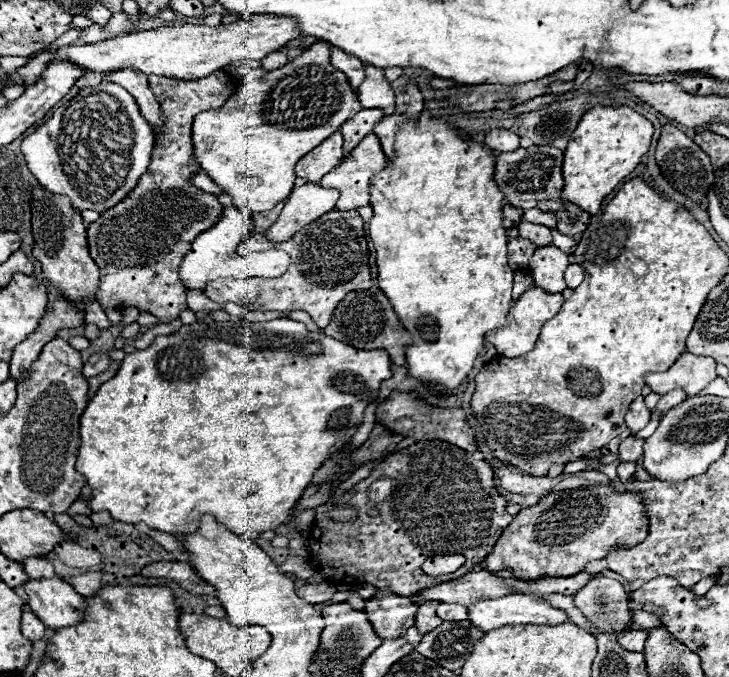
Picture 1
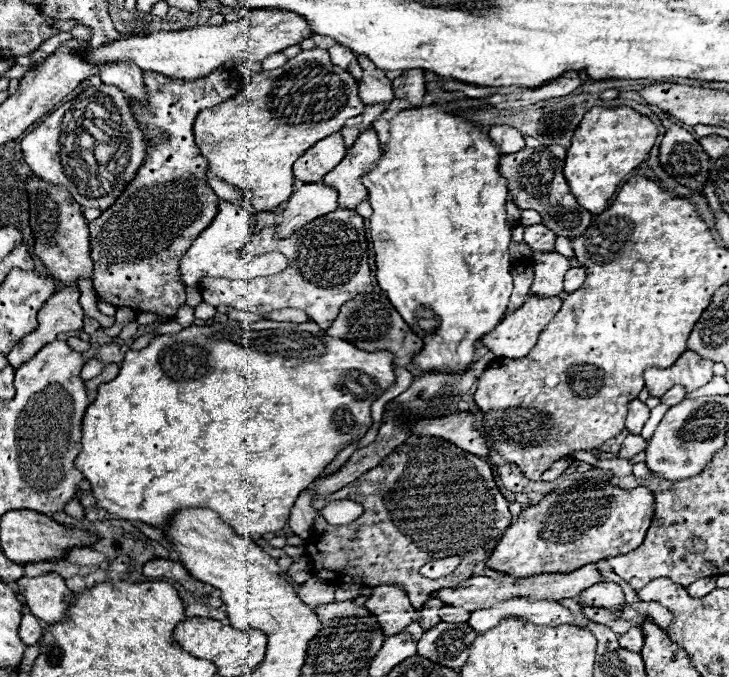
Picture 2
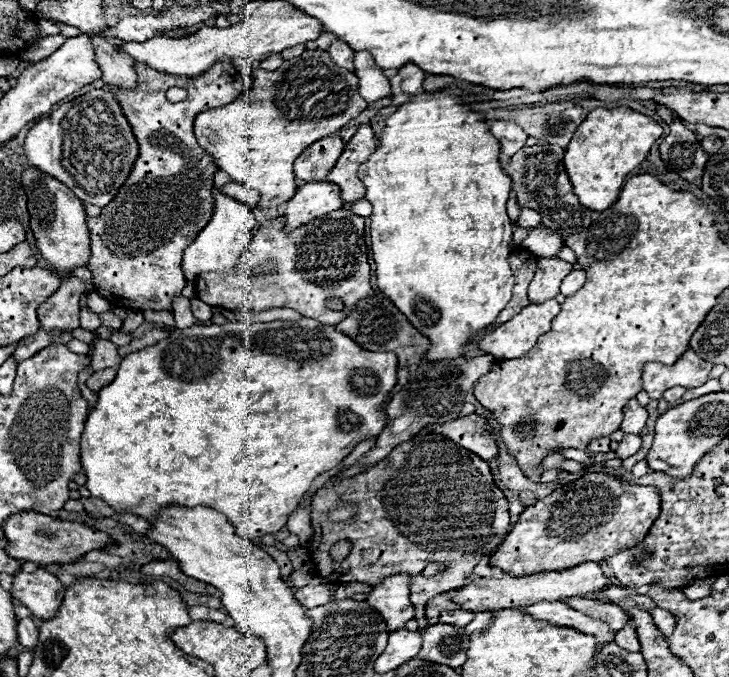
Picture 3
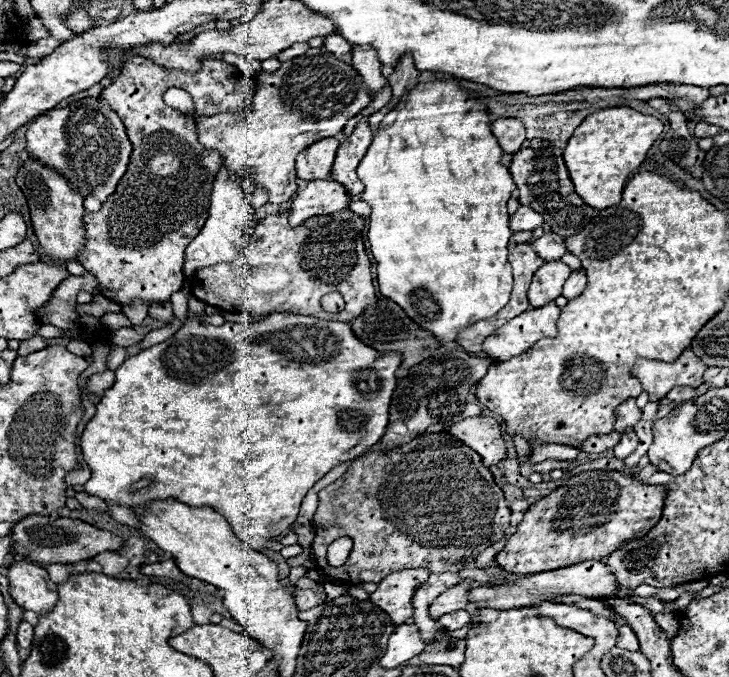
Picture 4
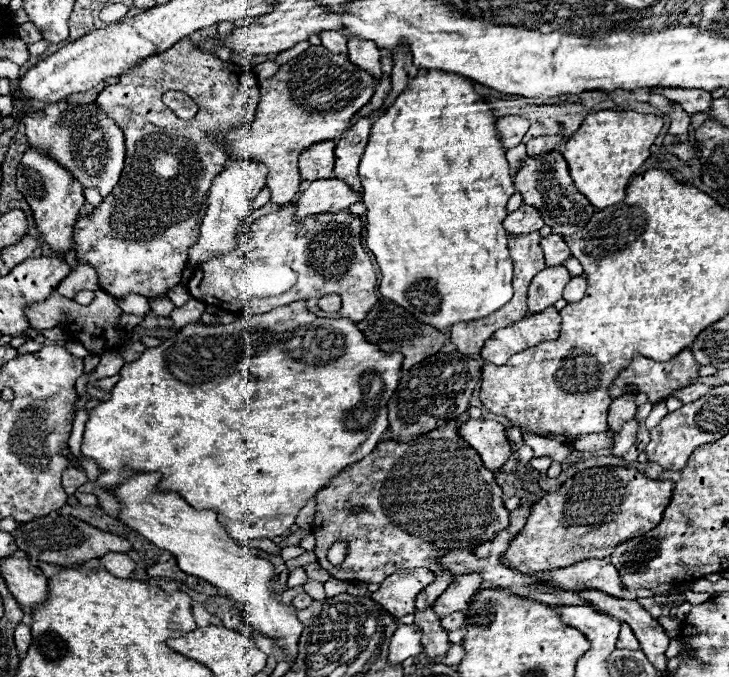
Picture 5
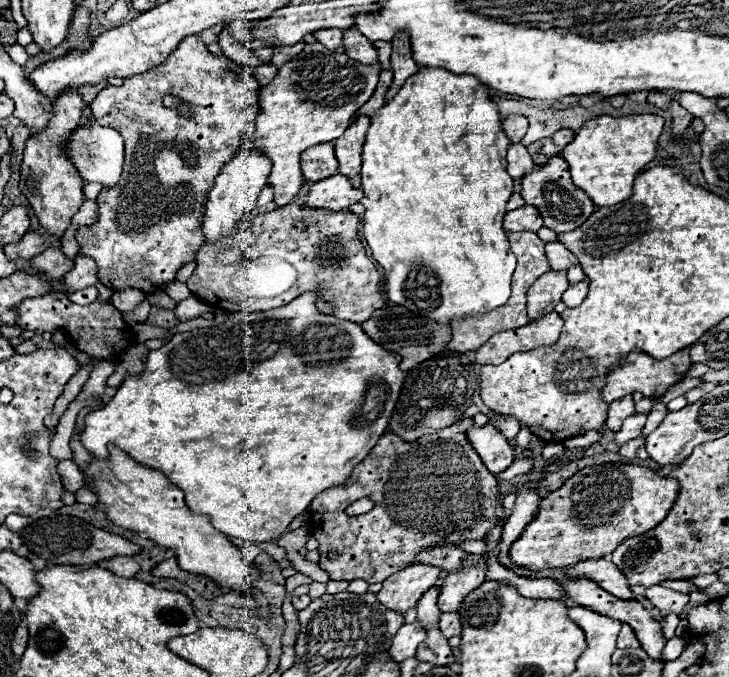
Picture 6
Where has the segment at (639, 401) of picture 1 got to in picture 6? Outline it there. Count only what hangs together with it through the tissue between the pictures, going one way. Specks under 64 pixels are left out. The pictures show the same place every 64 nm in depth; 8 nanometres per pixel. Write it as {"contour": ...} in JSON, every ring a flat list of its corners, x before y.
{"contour":[[632,396,620,398,620,400,612,402,610,408,608,408,608,420,606,420,608,430,618,432,620,426,622,426,622,422,624,422,624,418,628,418,632,414,634,414,634,400,632,400]]}

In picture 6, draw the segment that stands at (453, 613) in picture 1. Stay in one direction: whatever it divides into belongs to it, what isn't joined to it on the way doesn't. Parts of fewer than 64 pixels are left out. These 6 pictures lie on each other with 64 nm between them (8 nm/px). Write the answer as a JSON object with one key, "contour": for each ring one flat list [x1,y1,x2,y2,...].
{"contour":[[454,612,454,614,442,614,440,616,440,630,446,638,454,636,454,634,460,634,462,632,462,626,460,626,460,616]]}

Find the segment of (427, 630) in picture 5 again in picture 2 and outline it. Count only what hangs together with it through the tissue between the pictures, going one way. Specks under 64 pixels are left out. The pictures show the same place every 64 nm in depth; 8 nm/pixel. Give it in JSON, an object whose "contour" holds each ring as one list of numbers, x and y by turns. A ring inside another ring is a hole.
{"contour":[[426,436,410,444,400,444,362,478,346,484,328,498,314,500,312,506,320,512,326,502,354,500,358,496,362,496,360,504,364,506,358,520,344,526,330,526,320,514,314,518,306,552,316,576,336,584,346,582,370,588,392,582,406,590,412,606,418,610,432,592,470,578,474,566,488,560,512,522,508,500,496,488,490,464,442,438],[446,556,462,558,452,574,438,580,420,576,420,568,426,562]]}

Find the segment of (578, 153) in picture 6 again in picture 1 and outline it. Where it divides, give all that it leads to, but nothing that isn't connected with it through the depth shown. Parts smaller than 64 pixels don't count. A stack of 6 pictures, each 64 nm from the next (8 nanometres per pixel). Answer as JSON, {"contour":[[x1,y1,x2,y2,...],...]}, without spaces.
{"contour":[[628,106,590,108,578,122,564,150,562,198,582,210,598,212,602,200,640,164,640,158,650,148,652,134,652,122]]}

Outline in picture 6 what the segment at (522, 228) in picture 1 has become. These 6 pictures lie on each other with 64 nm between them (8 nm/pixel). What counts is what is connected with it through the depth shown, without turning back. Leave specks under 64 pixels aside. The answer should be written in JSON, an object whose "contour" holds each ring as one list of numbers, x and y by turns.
{"contour":[[558,240,546,242,546,256,552,270,568,270,570,266,578,264,578,258]]}

